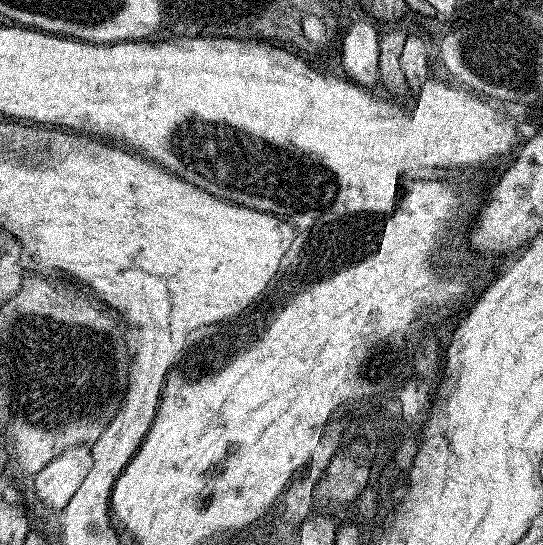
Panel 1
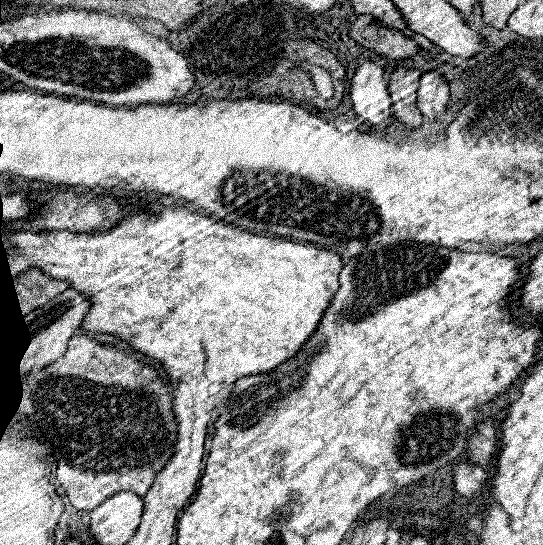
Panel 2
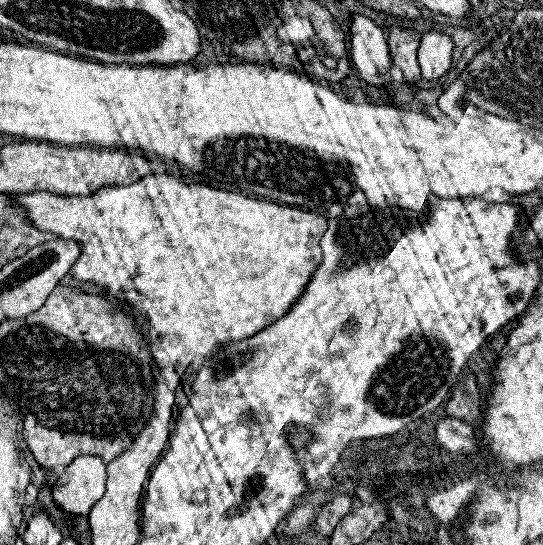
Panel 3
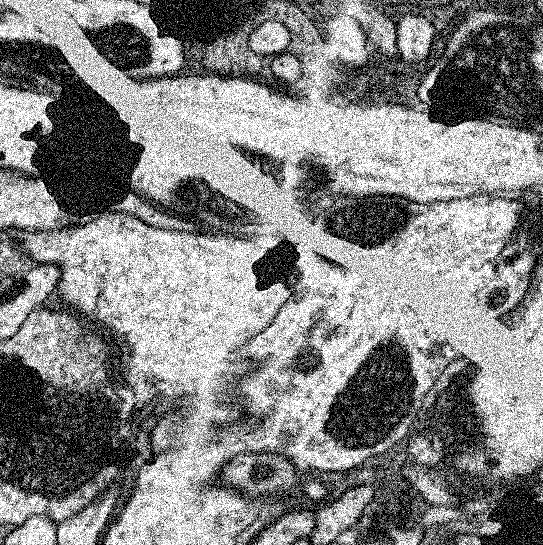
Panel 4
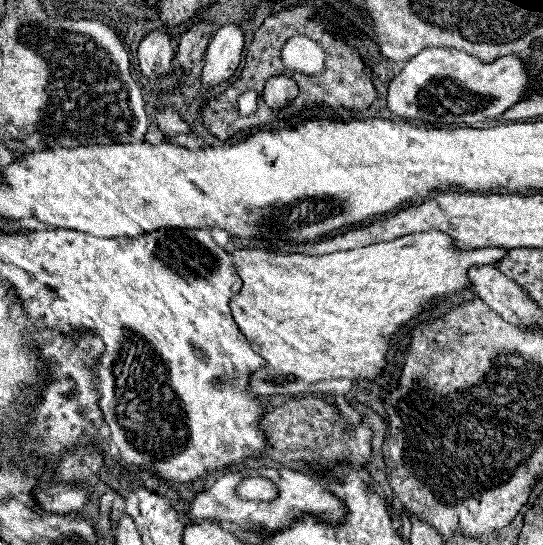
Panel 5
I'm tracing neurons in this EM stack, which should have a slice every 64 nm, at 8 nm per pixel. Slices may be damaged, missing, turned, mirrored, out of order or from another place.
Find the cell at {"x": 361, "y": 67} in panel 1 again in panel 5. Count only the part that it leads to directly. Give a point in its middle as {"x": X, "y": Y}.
{"x": 222, "y": 55}

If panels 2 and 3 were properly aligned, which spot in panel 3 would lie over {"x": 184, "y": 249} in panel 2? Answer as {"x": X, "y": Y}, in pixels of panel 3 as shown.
{"x": 162, "y": 209}

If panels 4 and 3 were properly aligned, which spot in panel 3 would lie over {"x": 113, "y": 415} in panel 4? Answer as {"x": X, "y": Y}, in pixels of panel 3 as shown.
{"x": 153, "y": 373}

